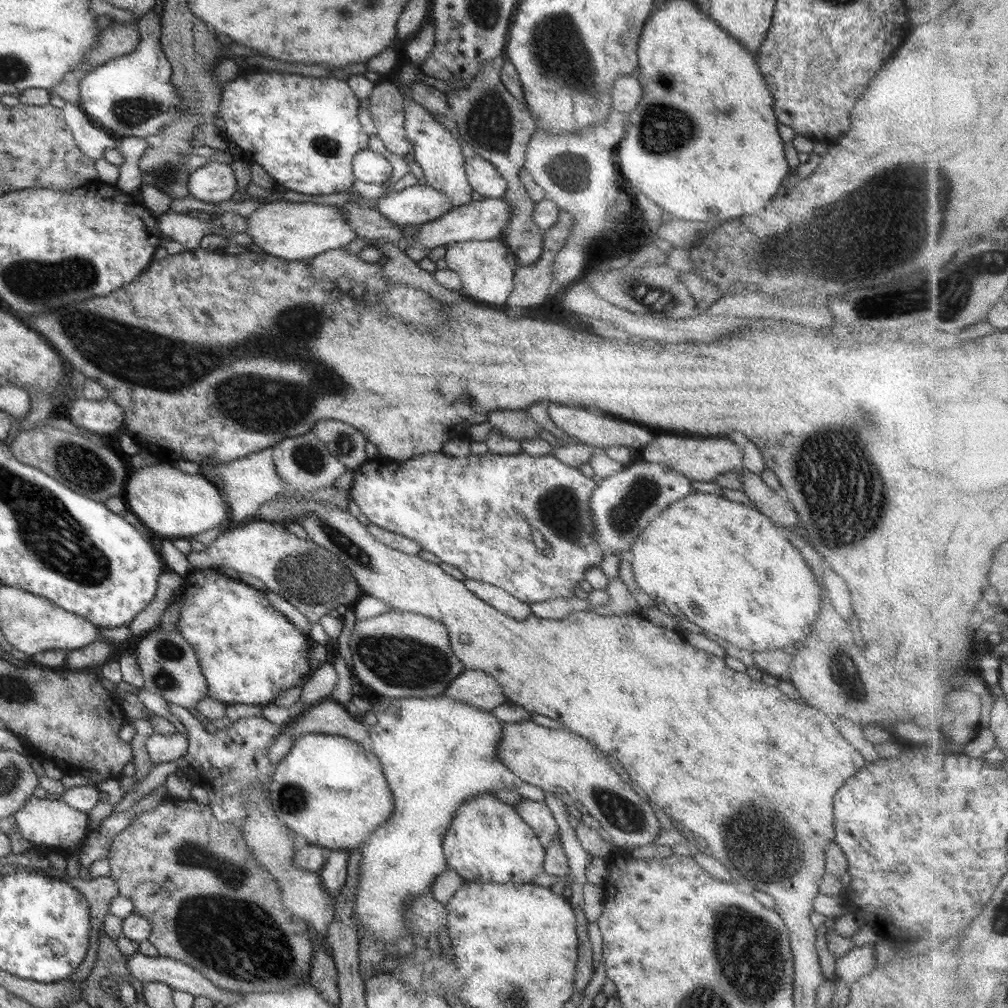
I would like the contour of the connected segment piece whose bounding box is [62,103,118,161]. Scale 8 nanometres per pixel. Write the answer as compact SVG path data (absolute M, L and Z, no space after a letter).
M65 103L62 112L73 133L74 142L79 146L83 156L97 161L103 158L105 148L117 148L118 138L115 138L102 128L98 129L96 124L85 115L78 103Z

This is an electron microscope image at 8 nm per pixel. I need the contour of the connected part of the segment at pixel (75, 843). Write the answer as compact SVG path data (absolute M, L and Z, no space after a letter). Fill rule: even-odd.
M29 798L26 804L13 817L19 832L32 844L32 848L40 854L58 852L70 848L78 848L83 836L88 833L86 813L69 807L65 802L52 798Z

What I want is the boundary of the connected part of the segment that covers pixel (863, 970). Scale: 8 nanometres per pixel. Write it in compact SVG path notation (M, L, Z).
M865 944L860 948L850 949L837 960L835 977L846 981L851 987L860 977L870 974L878 967L874 955L874 945Z

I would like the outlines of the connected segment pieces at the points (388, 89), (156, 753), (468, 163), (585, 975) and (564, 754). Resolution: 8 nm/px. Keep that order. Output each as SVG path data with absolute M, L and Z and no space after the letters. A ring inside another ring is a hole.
M379 81L369 96L371 112L377 135L386 150L394 156L411 154L405 130L403 95L394 82Z
M182 732L171 735L155 734L146 741L147 752L153 763L172 762L186 754L187 738Z
M481 156L465 159L465 171L473 192L483 198L500 198L507 191L506 179Z
M574 909L574 915L576 915L576 933L578 933L577 936L579 939L579 957L576 966L576 977L574 977L574 986L575 992L580 993L584 991L586 986L591 982L596 968L593 966L593 950L589 940L589 932L587 931L589 922L586 914L582 912L582 910Z
M532 721L502 723L499 757L520 780L541 788L561 800L566 807L586 806L588 814L598 820L611 836L612 844L624 847L649 845L661 831L650 807L630 787L626 777L615 771L601 750L585 738L563 729L549 729Z

